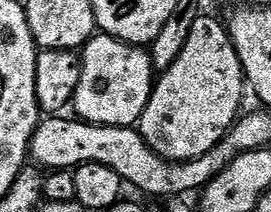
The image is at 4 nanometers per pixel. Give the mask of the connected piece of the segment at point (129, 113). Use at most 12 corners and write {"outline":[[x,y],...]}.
{"outline":[[97,33],[81,56],[76,116],[138,124],[148,50]]}

